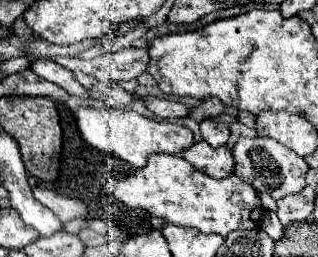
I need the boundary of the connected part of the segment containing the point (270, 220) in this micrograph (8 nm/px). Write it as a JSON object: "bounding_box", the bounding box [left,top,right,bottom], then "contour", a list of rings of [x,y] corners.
{"bounding_box":[261,211,283,241],"contour":[[[267,211],[267,213],[263,215],[263,219],[261,219],[261,229],[263,229],[273,241],[277,241],[277,239],[283,237],[283,225],[279,223],[279,219],[277,219],[277,215],[275,215],[273,211]]]}

